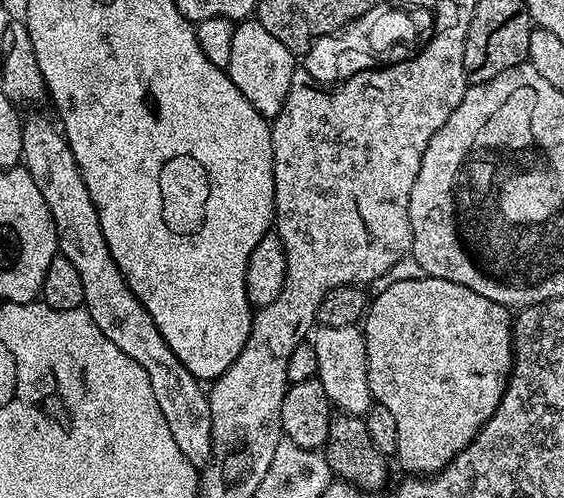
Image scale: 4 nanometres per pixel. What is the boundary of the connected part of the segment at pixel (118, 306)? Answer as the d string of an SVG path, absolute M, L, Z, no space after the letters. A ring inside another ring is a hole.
M45 116L24 117L21 158L31 178L35 178L35 186L39 186L39 194L43 194L47 210L51 210L57 231L58 253L65 256L71 266L75 266L79 279L83 281L83 308L91 323L111 341L113 347L121 351L122 356L132 358L143 366L145 380L151 382L151 394L155 402L159 402L159 410L163 410L163 418L171 429L175 443L187 462L200 470L209 463L211 454L211 406L206 389L190 374L187 366L175 358L171 346L163 342L163 334L159 334L151 314L147 314L139 298L135 298L119 266L115 266L115 258L111 258L111 250L103 238L99 214L95 214L95 206L79 174L79 166L64 135L50 120Z

